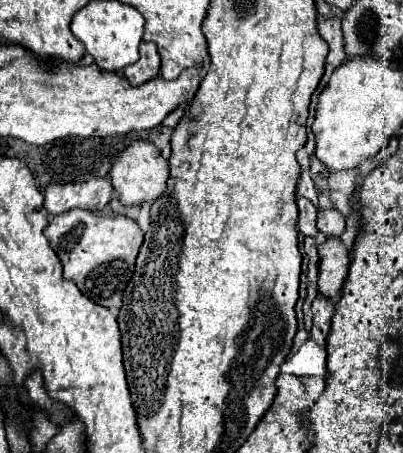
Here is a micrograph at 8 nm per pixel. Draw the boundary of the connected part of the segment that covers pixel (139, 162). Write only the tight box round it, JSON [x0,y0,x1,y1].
[110,140,168,206]

